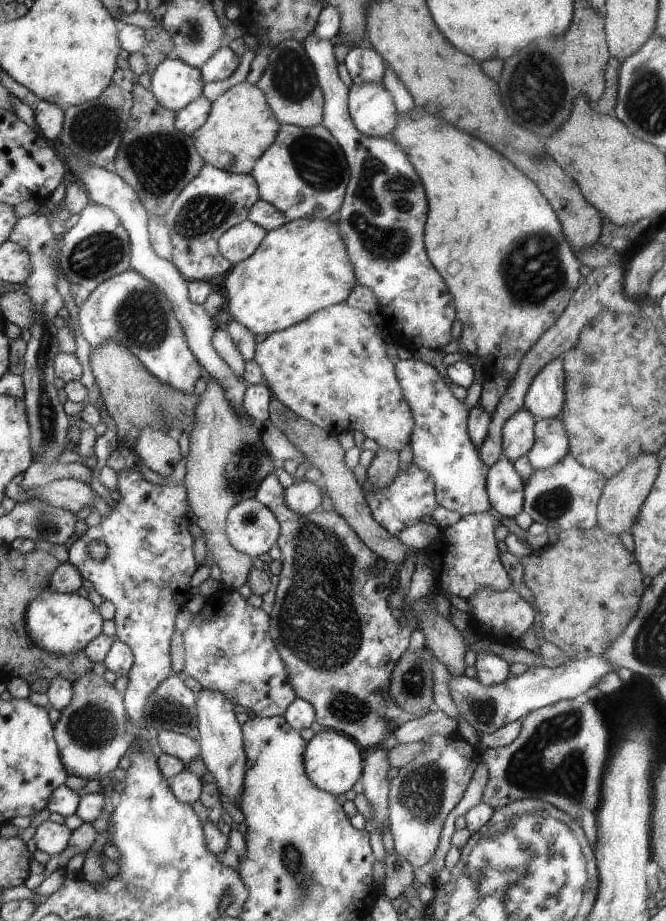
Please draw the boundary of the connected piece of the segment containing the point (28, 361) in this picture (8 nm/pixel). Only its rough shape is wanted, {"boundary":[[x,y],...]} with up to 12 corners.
{"boundary":[[36,211],[7,236],[30,256],[33,304],[23,353],[32,462],[67,448],[54,358],[64,304],[55,289],[55,234]]}

